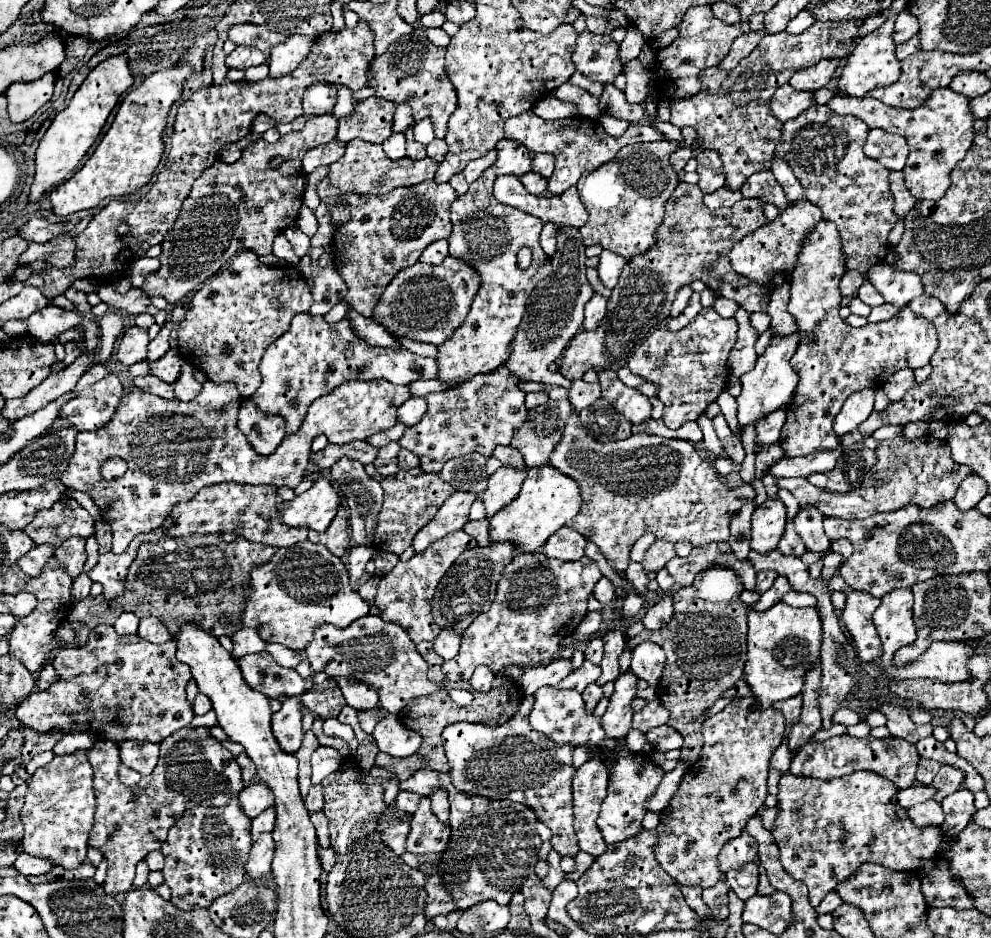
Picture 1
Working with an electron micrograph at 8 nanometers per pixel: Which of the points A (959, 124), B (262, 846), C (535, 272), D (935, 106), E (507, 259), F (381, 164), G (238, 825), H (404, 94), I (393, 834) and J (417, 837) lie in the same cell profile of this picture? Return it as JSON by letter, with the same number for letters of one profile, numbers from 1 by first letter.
{"A":1,"B":2,"C":3,"D":1,"E":3,"F":4,"G":5,"H":6,"I":7,"J":8}

